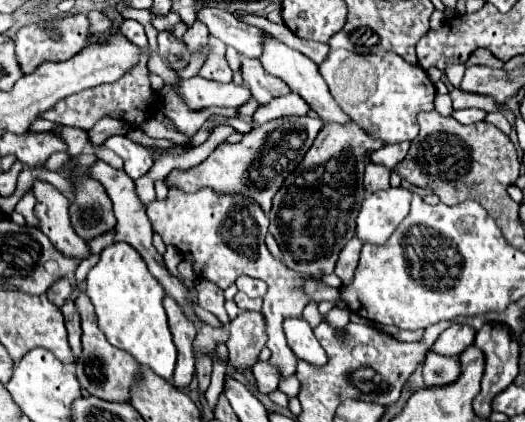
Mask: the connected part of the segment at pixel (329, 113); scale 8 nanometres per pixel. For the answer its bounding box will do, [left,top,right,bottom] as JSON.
[261,36,351,124]

